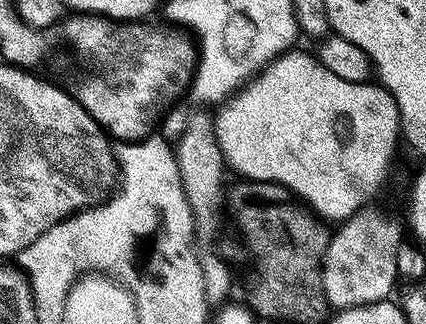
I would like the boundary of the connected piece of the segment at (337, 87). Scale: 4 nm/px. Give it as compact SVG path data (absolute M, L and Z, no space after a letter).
M288 51L275 58L270 65L267 65L261 72L256 73L250 81L244 84L243 88L236 89L222 105L218 106L214 114L214 124L217 143L223 152L223 160L228 166L231 165L239 172L240 178L248 181L276 181L278 185L284 185L291 190L292 194L300 202L306 204L312 213L318 215L324 222L342 223L355 214L358 209L368 208L371 201L383 189L387 181L387 168L395 161L395 148L401 145L401 122L399 119L400 102L393 99L388 89L378 83L349 83L338 75L333 75L328 67L322 65L318 56L307 53L295 53Z

